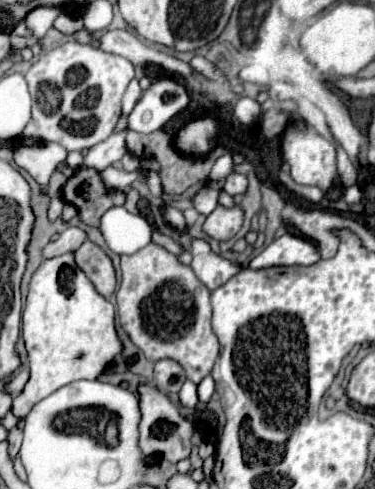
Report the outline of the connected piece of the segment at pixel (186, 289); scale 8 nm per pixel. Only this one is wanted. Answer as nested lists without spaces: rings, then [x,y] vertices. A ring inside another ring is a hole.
[[[153,243],[133,255],[123,255],[121,273],[123,281],[117,291],[117,313],[123,331],[149,361],[155,363],[163,357],[179,361],[187,377],[199,383],[211,373],[219,355],[219,343],[211,329],[209,289],[195,277],[191,267],[181,265],[173,253]]]

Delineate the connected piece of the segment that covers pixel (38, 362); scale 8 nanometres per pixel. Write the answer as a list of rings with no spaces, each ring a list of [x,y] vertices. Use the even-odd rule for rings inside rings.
[[[73,253],[43,259],[31,277],[23,309],[23,339],[29,351],[31,379],[25,389],[13,397],[11,411],[23,419],[37,401],[59,387],[77,379],[97,379],[123,349],[115,333],[113,317],[115,307],[75,265]]]

